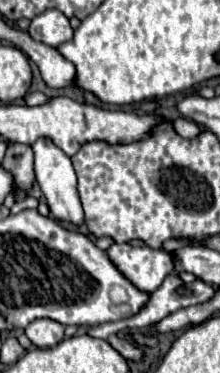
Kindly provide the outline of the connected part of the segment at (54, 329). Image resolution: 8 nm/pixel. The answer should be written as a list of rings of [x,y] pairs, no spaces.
[[[38,319],[26,327],[26,337],[36,347],[54,347],[64,339],[64,325],[50,319]]]

